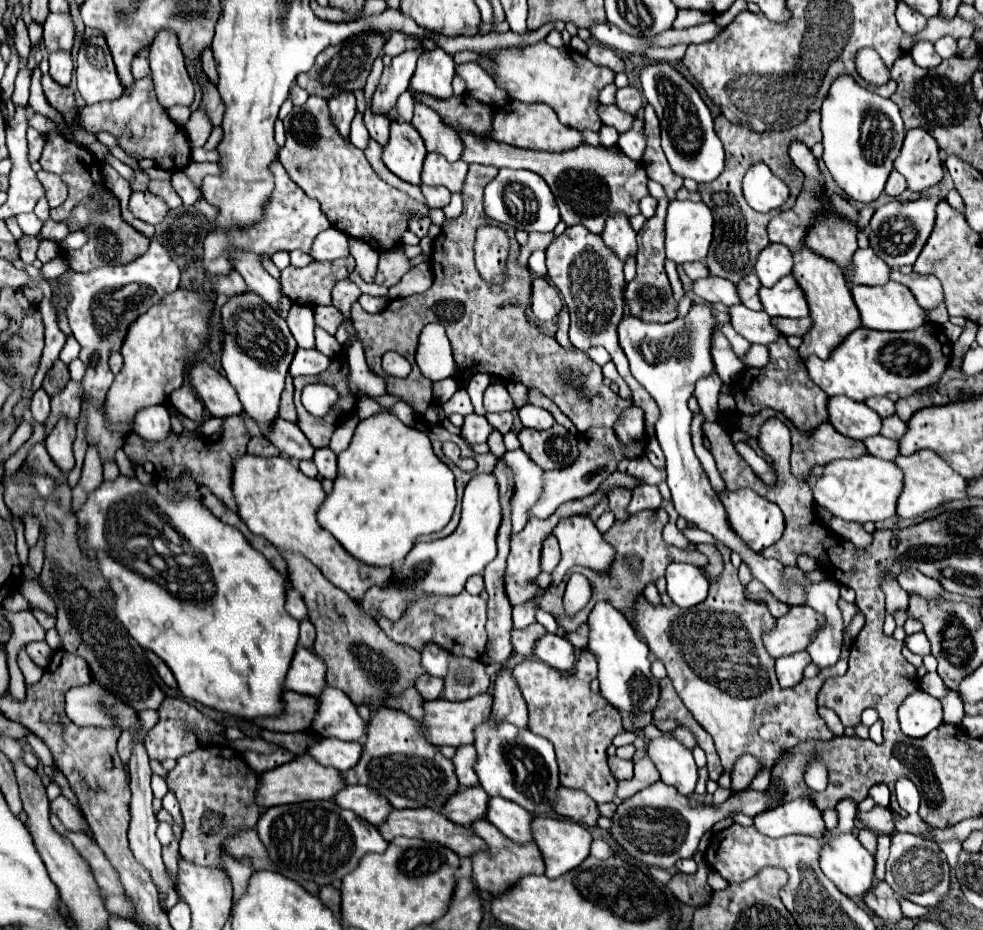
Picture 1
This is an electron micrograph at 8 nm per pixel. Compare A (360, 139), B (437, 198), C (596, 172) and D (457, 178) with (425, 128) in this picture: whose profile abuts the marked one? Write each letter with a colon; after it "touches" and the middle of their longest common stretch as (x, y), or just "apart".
A: apart
B: apart
C: touches (463, 143)
D: touches (443, 156)

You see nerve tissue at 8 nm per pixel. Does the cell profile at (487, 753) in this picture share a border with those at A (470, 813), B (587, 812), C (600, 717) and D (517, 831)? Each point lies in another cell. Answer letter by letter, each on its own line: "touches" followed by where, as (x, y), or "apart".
A: touches (483, 790)
B: touches (554, 799)
C: touches (553, 749)
D: touches (514, 802)

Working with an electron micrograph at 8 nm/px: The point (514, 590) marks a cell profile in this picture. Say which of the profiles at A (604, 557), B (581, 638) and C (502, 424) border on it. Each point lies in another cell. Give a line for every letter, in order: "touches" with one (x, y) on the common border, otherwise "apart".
A: touches (566, 517)
B: apart
C: apart

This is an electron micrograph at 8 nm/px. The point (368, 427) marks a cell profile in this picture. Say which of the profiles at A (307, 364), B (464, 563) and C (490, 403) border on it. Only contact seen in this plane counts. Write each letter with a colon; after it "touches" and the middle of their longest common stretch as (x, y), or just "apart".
A: apart
B: touches (409, 551)
C: apart

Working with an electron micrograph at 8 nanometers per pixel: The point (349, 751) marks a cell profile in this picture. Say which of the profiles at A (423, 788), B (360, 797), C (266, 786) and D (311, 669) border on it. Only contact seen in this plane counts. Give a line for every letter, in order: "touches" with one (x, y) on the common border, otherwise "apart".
A: touches (357, 760)
B: apart
C: touches (320, 763)
D: apart

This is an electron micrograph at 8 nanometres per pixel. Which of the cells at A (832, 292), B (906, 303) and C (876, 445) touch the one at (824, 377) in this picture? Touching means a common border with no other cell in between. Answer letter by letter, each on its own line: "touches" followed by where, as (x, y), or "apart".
A: touches (833, 348)
B: touches (893, 331)
C: apart

